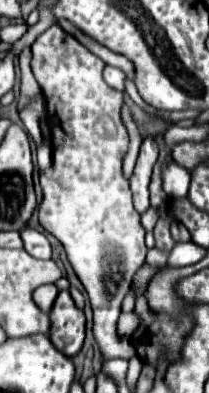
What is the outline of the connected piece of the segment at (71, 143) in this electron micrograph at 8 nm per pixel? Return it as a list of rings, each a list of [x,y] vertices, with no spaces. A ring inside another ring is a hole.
[[[50,26],[32,44],[32,72],[48,104],[48,122],[52,128],[54,148],[52,166],[40,174],[42,202],[38,206],[38,220],[44,230],[62,242],[76,276],[88,292],[90,304],[94,308],[92,332],[106,362],[136,354],[130,340],[120,338],[118,318],[122,314],[122,300],[130,290],[132,278],[144,264],[144,228],[140,224],[140,214],[132,206],[130,186],[122,176],[122,158],[126,156],[130,144],[128,130],[120,116],[124,94],[104,82],[104,66],[106,64],[98,56],[86,50],[86,46],[82,46],[74,36],[64,34],[60,26]]]

